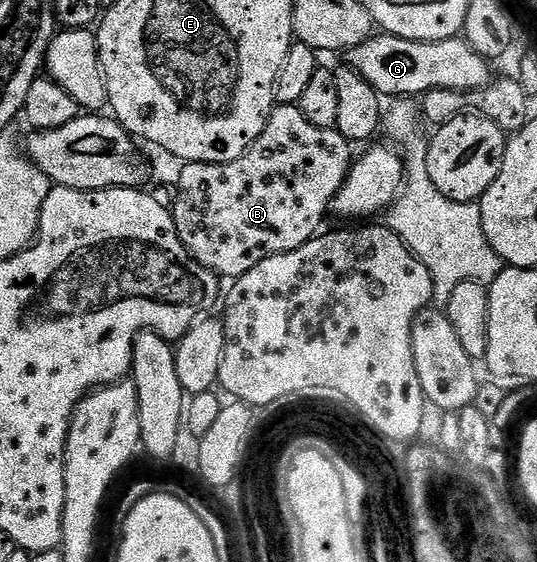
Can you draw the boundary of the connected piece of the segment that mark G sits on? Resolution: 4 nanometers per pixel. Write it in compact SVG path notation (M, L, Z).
M385 32L375 33L364 44L348 52L349 69L354 70L379 95L391 94L391 99L406 100L415 94L421 96L429 90L480 90L490 85L491 63L480 57L461 37L439 42L413 42Z

